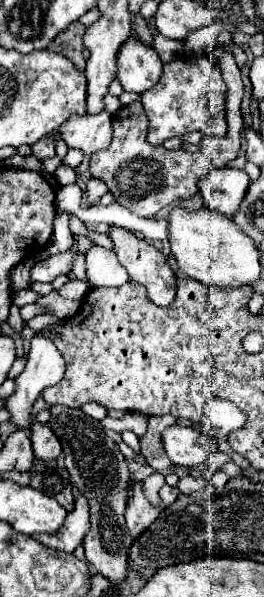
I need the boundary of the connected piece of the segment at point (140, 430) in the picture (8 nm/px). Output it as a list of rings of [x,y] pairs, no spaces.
[[[127,412],[123,418],[119,420],[113,420],[113,418],[103,418],[101,420],[101,426],[105,430],[115,430],[115,432],[123,432],[123,430],[131,430],[135,432],[137,436],[143,436],[145,430],[147,430],[147,420],[149,416],[145,414],[139,414],[139,412]]]

